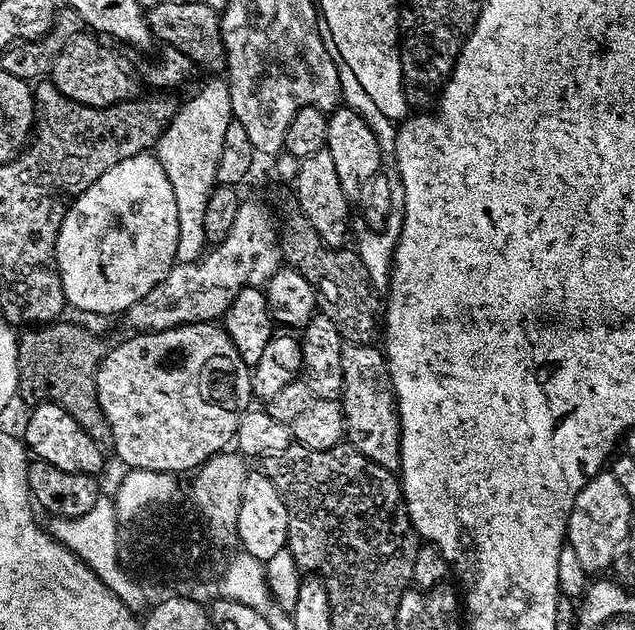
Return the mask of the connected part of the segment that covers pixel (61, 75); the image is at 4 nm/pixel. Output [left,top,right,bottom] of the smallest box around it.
[51,32,139,109]

